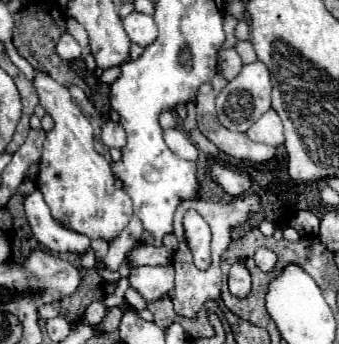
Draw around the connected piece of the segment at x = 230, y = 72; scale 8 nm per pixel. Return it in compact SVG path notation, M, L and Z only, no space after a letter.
M221 48L217 54L217 62L219 62L219 72L225 76L225 80L233 80L239 72L241 72L241 58L235 52L235 48Z

